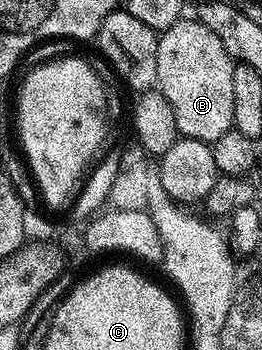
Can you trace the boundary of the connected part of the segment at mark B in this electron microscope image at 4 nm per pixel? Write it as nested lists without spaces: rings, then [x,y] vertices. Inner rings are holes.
[[[180,20],[167,27],[159,34],[157,44],[157,89],[171,105],[175,123],[180,135],[185,138],[196,138],[208,144],[214,144],[225,132],[229,132],[235,124],[233,120],[233,72],[237,62],[229,52],[225,52],[225,44],[205,28],[198,20]]]

